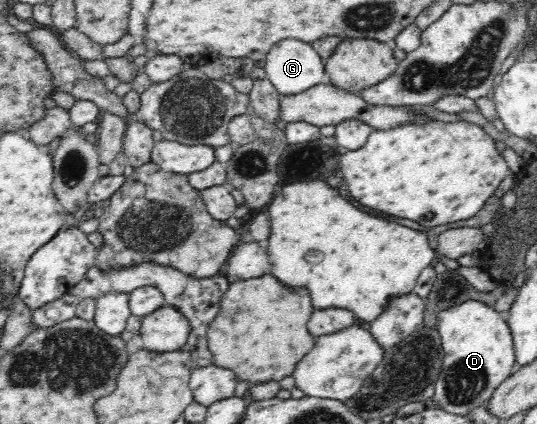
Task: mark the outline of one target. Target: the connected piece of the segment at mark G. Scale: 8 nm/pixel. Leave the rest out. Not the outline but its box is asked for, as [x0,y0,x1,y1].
[265,40,327,95]

